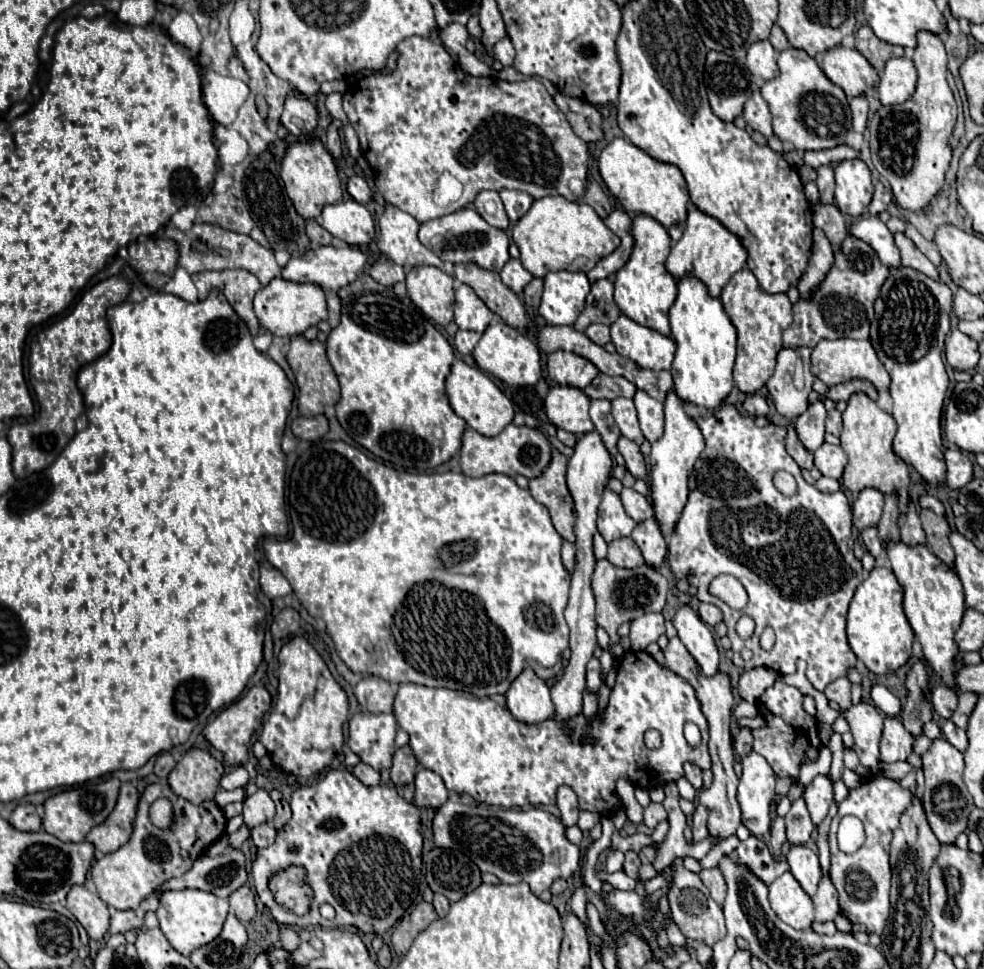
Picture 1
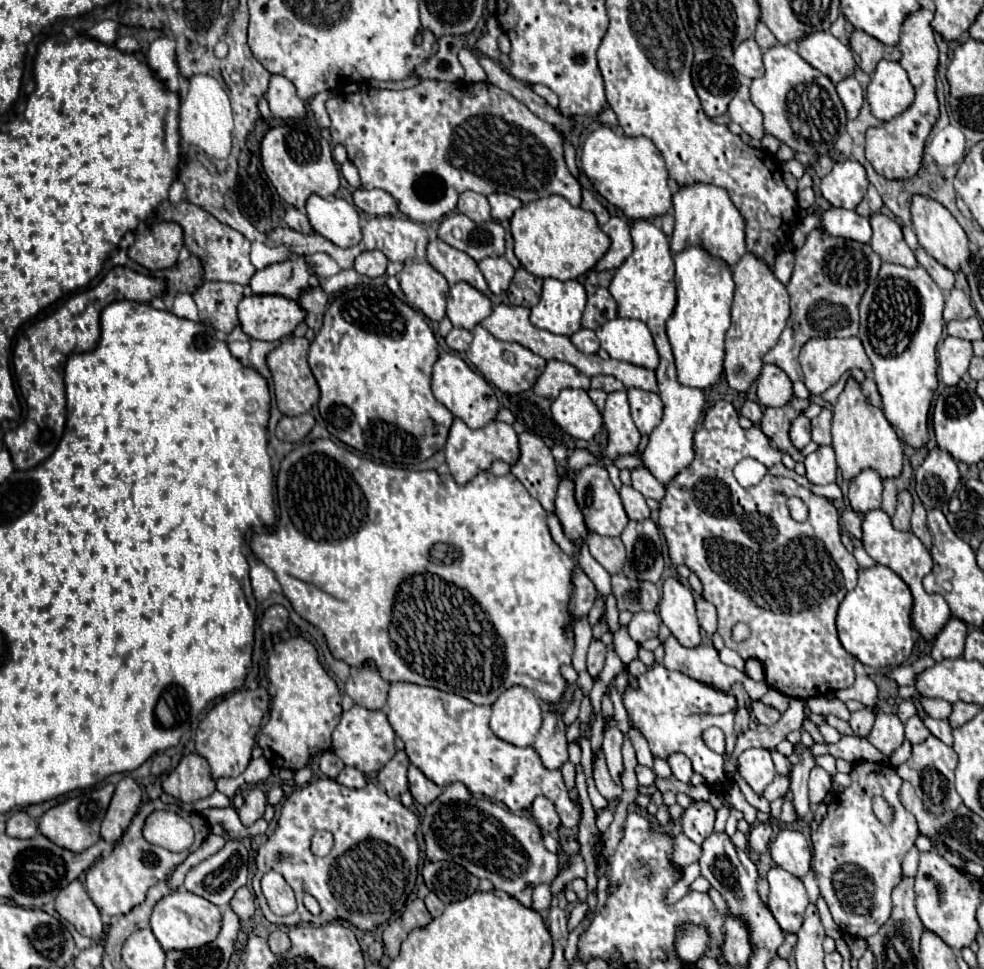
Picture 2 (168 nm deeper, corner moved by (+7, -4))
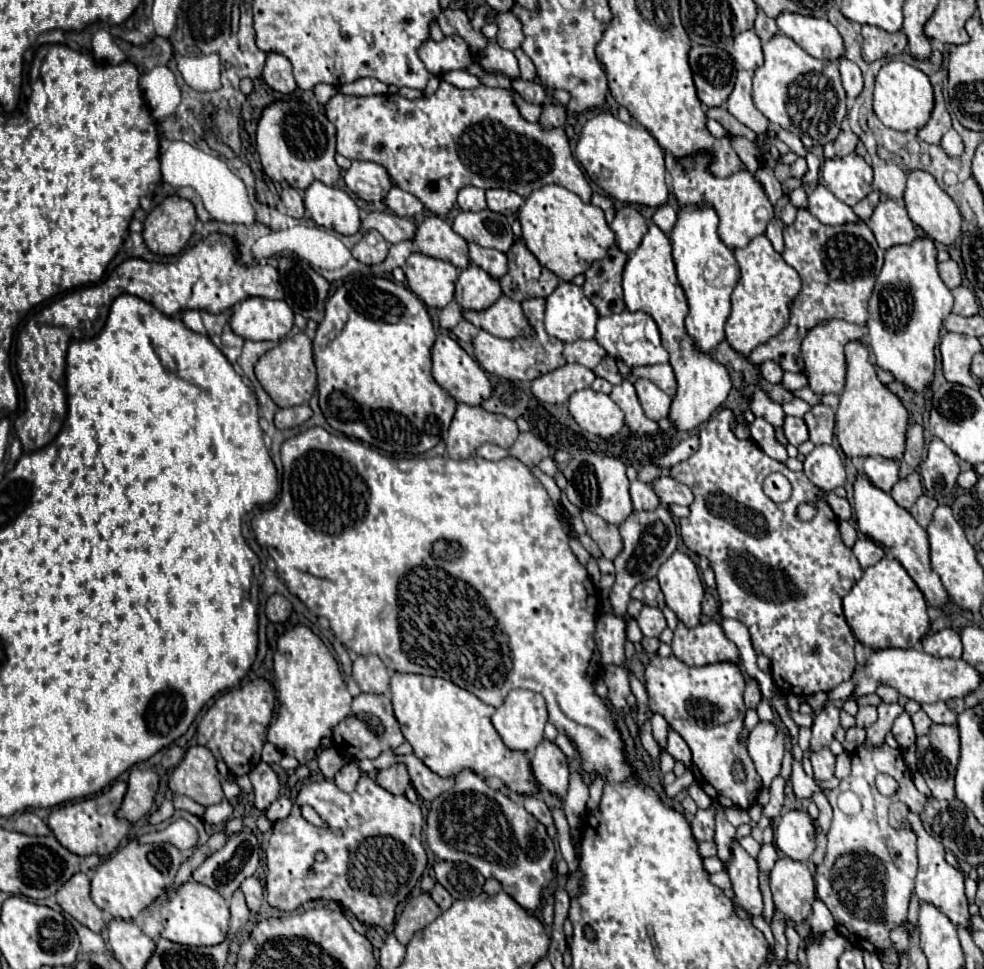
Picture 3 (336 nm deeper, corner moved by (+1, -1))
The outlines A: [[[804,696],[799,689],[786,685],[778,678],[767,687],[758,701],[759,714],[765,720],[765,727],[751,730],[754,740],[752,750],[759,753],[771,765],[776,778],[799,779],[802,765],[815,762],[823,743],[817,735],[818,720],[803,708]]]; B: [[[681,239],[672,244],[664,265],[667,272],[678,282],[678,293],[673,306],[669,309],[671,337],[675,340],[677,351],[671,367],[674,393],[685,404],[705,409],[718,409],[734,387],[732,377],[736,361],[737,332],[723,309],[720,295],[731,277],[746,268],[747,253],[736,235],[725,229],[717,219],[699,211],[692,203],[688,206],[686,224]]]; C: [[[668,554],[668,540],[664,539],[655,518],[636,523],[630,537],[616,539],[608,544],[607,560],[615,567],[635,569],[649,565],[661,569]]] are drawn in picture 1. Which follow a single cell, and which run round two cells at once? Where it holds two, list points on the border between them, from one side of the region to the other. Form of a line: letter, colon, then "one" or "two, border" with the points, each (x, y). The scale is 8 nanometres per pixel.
A: one
B: two, border (678, 282), (687, 274), (692, 274), (704, 285), (706, 291), (712, 297), (719, 298)
C: two, border (629, 538), (636, 544), (646, 563)

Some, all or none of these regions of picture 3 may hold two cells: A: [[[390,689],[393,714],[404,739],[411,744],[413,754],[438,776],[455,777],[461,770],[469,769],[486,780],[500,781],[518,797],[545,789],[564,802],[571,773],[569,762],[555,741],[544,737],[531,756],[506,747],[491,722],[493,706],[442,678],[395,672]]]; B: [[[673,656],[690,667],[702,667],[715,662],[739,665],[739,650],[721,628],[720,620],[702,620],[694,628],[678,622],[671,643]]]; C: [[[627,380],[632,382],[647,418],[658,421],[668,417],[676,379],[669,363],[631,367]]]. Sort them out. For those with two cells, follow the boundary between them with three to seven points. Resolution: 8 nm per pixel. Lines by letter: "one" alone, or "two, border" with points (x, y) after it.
A: two, border (530, 756), (530, 772), (534, 781), (541, 788)
B: one
C: two, border (633, 383), (639, 378), (649, 379), (671, 397)

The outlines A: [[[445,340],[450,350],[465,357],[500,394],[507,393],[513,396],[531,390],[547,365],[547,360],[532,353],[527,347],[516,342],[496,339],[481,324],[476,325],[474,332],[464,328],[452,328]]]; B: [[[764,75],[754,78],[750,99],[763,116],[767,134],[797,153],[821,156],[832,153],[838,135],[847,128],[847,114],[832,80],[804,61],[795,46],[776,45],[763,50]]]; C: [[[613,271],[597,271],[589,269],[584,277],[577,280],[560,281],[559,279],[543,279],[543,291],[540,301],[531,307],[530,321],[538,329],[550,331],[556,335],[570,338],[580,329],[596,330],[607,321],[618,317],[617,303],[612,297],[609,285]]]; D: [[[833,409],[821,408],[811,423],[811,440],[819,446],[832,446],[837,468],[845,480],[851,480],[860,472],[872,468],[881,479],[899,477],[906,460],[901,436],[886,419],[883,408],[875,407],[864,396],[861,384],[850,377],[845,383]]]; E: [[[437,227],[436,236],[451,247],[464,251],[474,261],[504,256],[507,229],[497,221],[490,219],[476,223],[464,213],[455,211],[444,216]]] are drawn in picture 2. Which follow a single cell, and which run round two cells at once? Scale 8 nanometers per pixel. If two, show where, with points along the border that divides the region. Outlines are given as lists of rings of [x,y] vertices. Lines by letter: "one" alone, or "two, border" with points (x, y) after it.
A: two, border (473, 332), (472, 340), (464, 352), (465, 356)
B: one
C: two, border (581, 280), (586, 294), (586, 302), (580, 319), (582, 328)
D: two, border (832, 409), (830, 424), (831, 445)
E: one

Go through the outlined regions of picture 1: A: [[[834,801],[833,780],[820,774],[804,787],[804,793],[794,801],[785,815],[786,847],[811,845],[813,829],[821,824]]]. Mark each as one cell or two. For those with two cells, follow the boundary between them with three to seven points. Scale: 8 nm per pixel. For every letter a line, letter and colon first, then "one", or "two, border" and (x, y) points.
A: two, border (802, 796), (810, 820), (815, 826)

